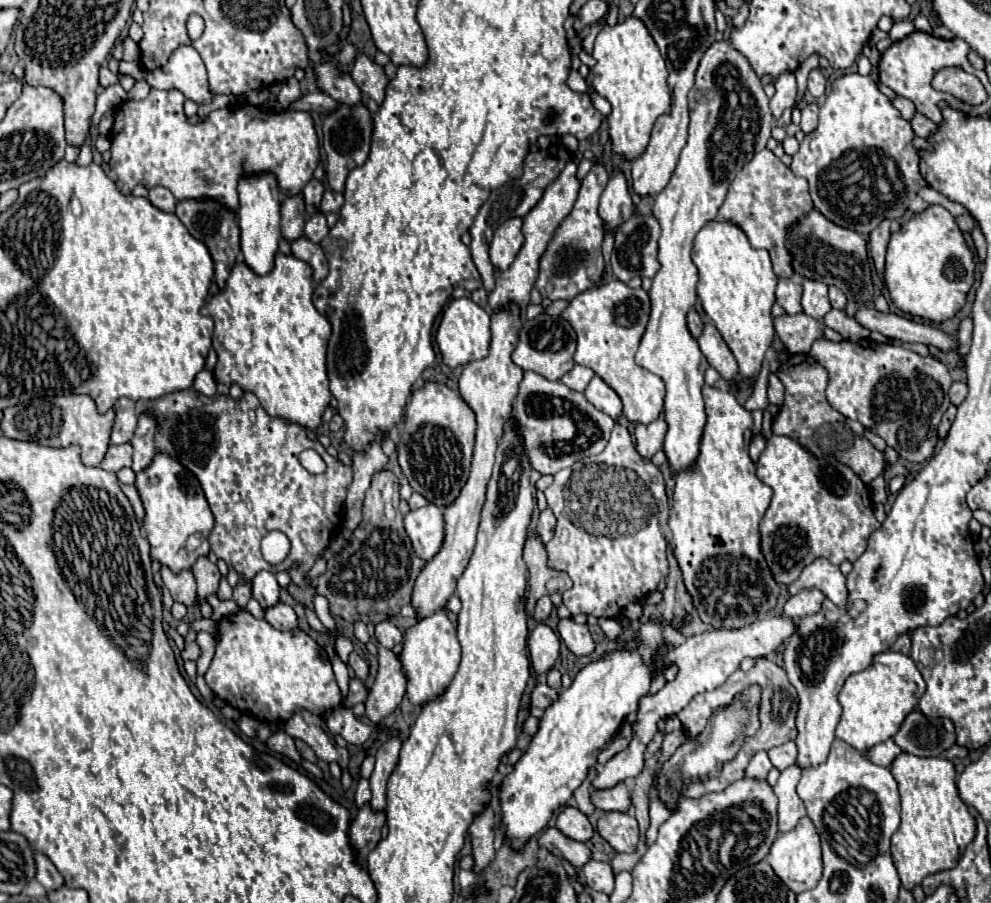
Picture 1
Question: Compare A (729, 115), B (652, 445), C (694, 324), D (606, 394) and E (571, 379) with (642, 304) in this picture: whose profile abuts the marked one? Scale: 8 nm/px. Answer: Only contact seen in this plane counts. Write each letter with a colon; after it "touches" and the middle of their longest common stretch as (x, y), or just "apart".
A: touches (643, 366)
B: touches (651, 421)
C: apart
D: touches (615, 392)
E: touches (587, 366)

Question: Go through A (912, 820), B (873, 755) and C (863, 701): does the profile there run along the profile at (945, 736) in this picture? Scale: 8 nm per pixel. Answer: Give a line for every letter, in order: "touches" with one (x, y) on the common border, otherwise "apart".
A: touches (921, 756)
B: touches (897, 744)
C: touches (902, 722)

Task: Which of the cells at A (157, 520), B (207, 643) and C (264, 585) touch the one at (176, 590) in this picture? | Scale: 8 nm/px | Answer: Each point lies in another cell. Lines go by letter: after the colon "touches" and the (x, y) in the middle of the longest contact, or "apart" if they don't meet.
A: touches (173, 571)
B: apart
C: apart

